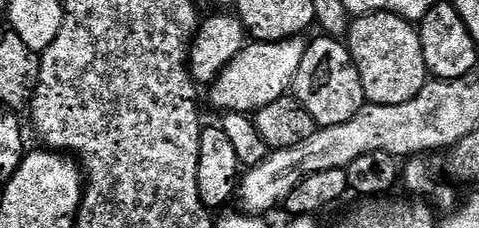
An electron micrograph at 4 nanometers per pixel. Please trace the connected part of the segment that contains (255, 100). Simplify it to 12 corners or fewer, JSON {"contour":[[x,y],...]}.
{"contour":[[303,37],[248,42],[210,84],[219,111],[254,113],[294,88]]}

